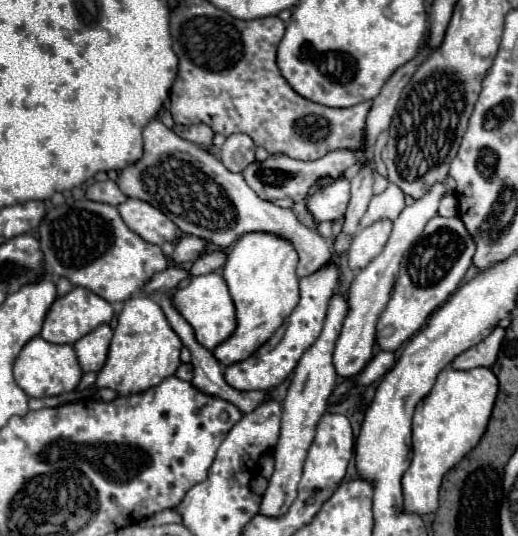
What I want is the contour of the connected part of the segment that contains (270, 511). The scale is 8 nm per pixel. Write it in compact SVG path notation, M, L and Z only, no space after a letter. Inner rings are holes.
M334 295L330 299L326 323L324 323L324 329L322 329L320 337L302 355L302 359L298 361L298 365L294 369L294 377L292 377L288 395L286 395L284 405L282 405L280 441L274 447L274 461L276 461L274 475L268 481L268 489L262 497L262 505L260 505L260 511L258 511L264 517L282 517L296 499L296 489L298 489L298 481L300 481L300 475L302 475L302 467L304 467L308 447L310 447L310 443L316 435L316 425L318 425L320 417L326 411L328 397L332 395L332 391L336 387L336 371L334 371L334 365L332 365L332 351L334 351L334 343L338 339L338 333L342 329L342 321L346 317L346 311L348 311L346 301L340 295Z

